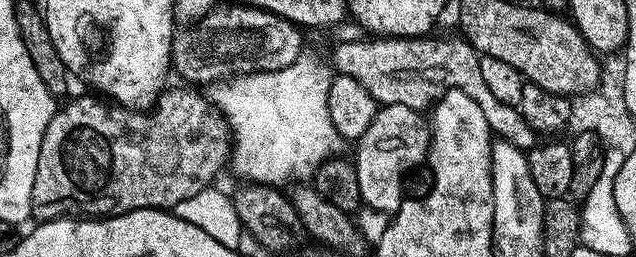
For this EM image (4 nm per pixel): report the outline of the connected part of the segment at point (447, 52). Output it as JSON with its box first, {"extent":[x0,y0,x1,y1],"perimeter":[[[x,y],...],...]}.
{"extent":[334,35,538,151],"perimeter":[[[425,35],[422,37],[377,36],[375,39],[368,40],[372,41],[342,42],[336,49],[336,65],[334,64],[334,69],[337,74],[358,79],[358,83],[362,83],[362,87],[366,87],[366,91],[370,91],[370,95],[380,105],[402,103],[402,107],[424,111],[433,103],[439,101],[449,89],[457,89],[466,95],[470,95],[470,99],[474,99],[474,103],[478,103],[482,107],[482,115],[486,115],[488,125],[492,128],[493,134],[503,140],[514,143],[519,149],[525,151],[537,144],[538,134],[527,125],[526,119],[520,114],[519,108],[502,103],[502,99],[498,99],[492,94],[490,87],[486,87],[486,82],[482,80],[481,56],[469,41],[463,39],[439,41],[436,35]]]}

